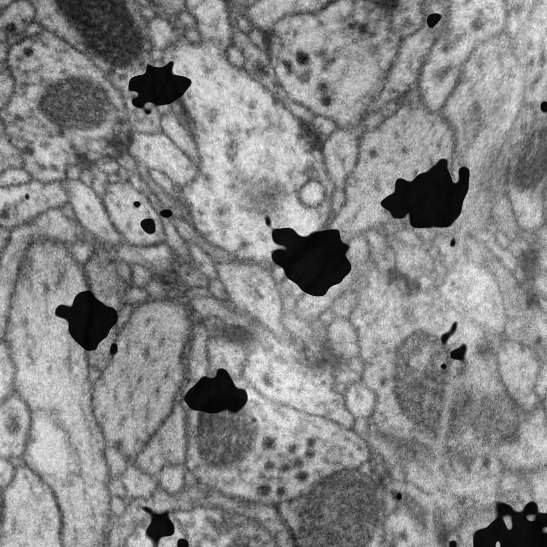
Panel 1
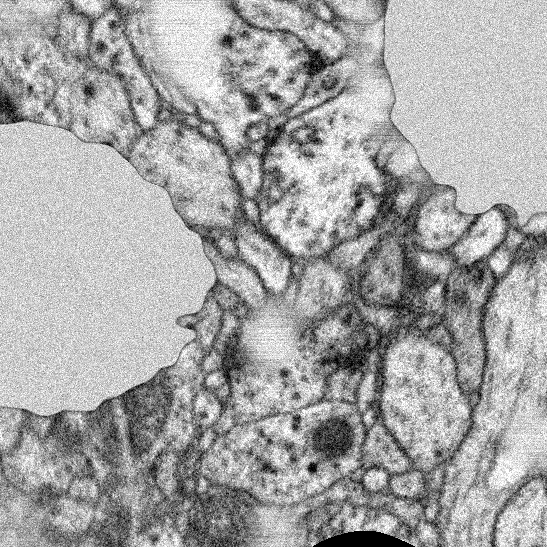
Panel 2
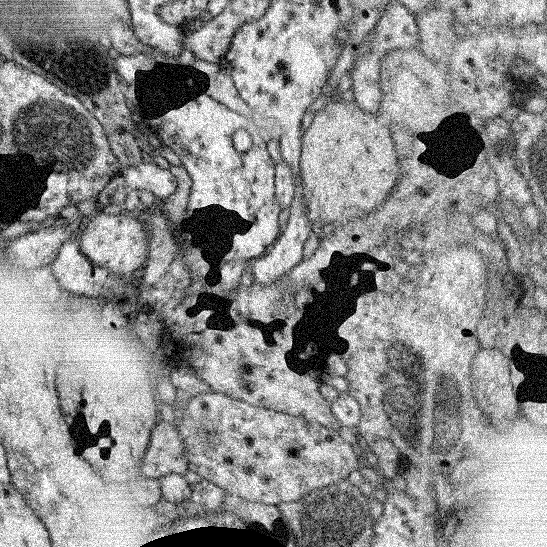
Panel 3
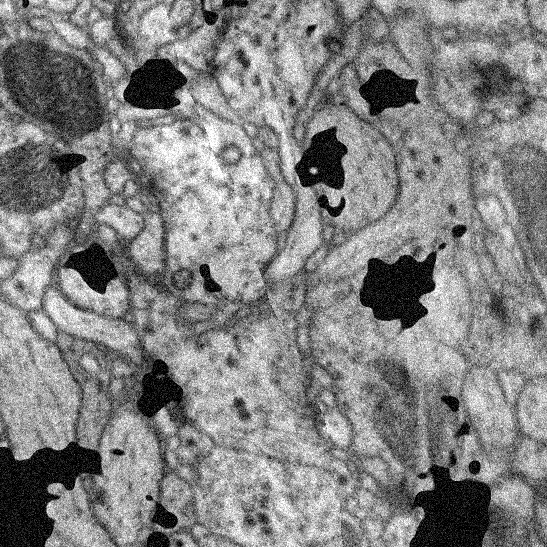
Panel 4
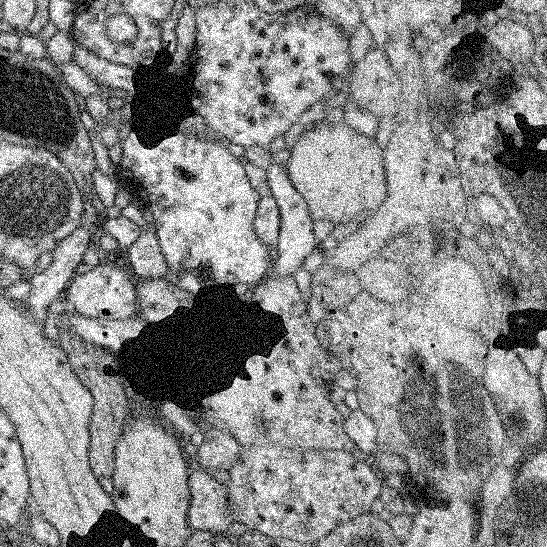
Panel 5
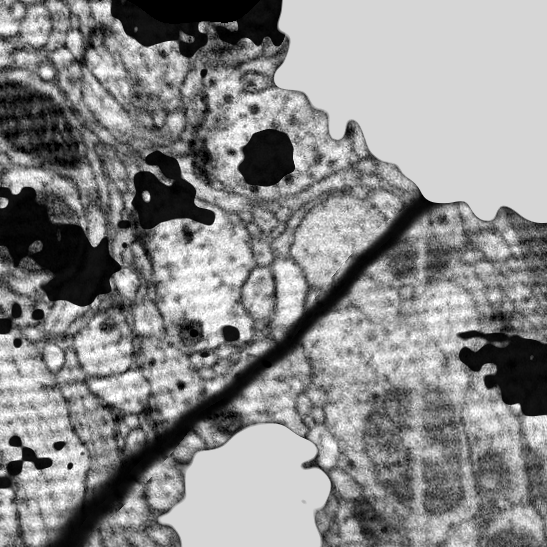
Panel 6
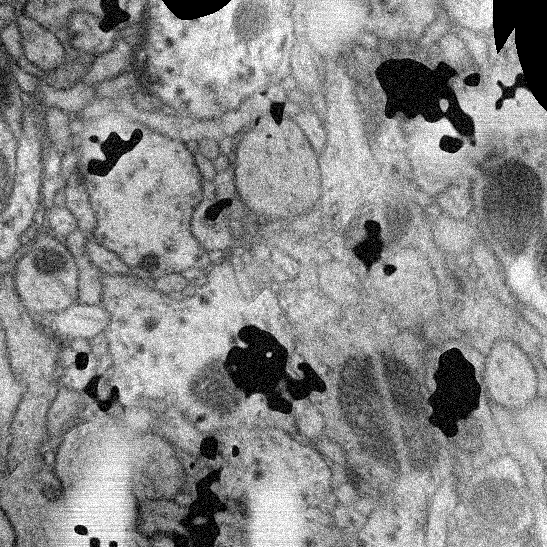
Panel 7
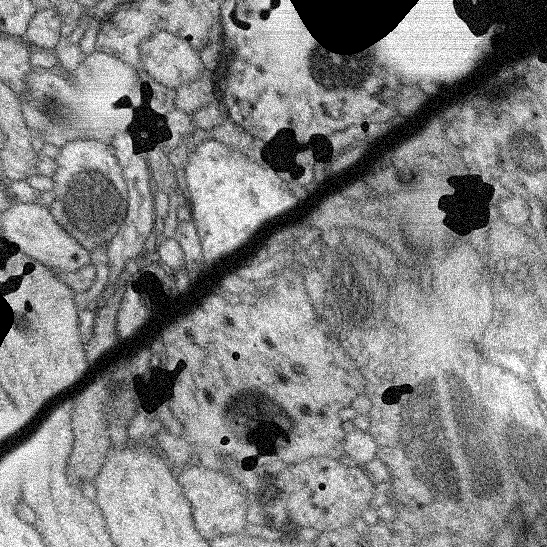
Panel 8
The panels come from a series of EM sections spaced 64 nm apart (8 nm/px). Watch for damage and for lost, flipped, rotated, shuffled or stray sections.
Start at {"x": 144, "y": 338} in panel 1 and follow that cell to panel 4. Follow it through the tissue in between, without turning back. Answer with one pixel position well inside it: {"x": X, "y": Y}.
{"x": 126, "y": 490}

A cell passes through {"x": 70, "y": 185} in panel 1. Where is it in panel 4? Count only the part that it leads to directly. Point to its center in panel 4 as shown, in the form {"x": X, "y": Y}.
{"x": 119, "y": 339}

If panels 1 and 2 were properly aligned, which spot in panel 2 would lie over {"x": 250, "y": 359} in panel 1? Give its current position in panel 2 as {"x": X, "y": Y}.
{"x": 313, "y": 378}

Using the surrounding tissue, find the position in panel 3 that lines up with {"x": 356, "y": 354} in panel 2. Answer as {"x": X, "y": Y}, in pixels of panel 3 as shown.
{"x": 175, "y": 344}

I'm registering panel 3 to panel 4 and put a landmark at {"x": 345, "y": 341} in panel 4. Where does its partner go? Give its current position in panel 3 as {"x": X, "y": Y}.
{"x": 360, "y": 333}

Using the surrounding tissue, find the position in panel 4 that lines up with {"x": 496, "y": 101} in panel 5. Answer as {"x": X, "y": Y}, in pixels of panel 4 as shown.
{"x": 512, "y": 116}

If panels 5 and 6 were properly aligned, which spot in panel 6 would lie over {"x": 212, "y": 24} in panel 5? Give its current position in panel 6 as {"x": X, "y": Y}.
{"x": 226, "y": 94}

